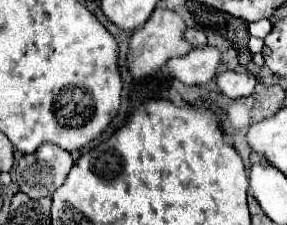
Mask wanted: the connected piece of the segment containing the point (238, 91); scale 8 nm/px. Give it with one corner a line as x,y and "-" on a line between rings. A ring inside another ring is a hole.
223,71
217,75
217,85
219,89
231,97
231,99
239,99
239,97
249,97
255,87
257,87
257,77
249,75
249,73
237,73
237,71

